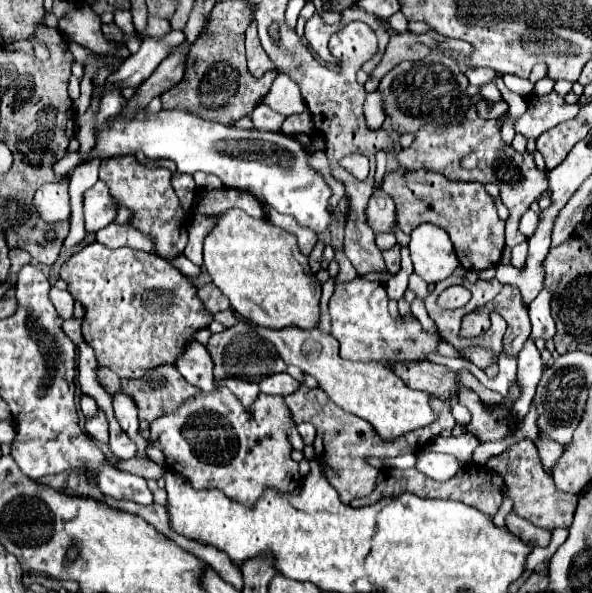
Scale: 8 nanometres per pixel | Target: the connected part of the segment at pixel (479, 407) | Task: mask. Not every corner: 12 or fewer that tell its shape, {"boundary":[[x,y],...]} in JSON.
{"boundary":[[468,387],[458,397],[472,415],[464,431],[480,443],[504,441],[518,421],[506,405],[486,405]]}

